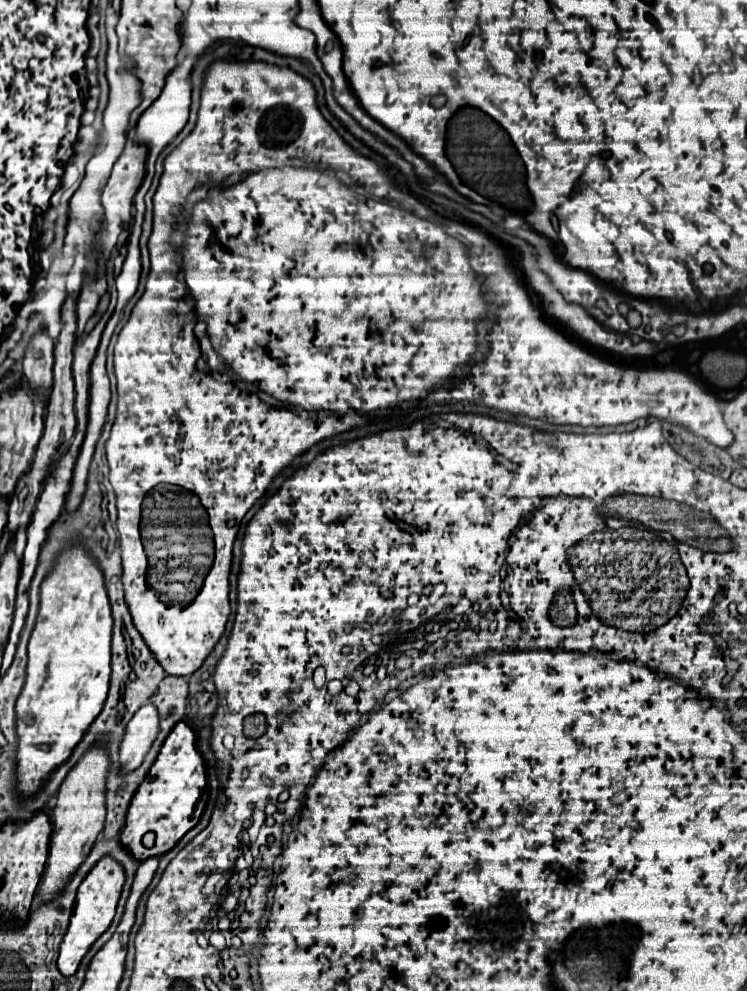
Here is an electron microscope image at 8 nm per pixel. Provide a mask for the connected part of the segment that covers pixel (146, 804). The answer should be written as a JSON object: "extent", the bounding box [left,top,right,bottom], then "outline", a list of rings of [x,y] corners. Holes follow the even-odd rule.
{"extent":[118,724,206,862],"outline":[[[176,724],[162,744],[162,750],[158,752],[158,758],[150,768],[146,782],[142,782],[138,794],[134,794],[134,802],[130,804],[130,810],[126,814],[126,826],[118,836],[122,846],[130,850],[130,854],[134,854],[138,862],[150,856],[166,854],[190,828],[198,824],[200,814],[206,806],[206,798],[206,770],[204,760],[196,748],[196,736],[190,726]],[[146,832],[156,834],[152,848],[146,848],[142,844],[142,836]]]}

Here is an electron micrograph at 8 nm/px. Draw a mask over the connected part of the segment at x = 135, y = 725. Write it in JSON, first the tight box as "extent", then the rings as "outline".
{"extent":[120,702,158,772],"outline":[[[146,702],[128,722],[124,738],[120,742],[120,768],[122,772],[136,770],[148,754],[158,734],[158,710],[152,702]]]}

